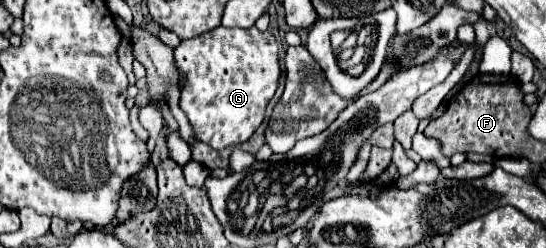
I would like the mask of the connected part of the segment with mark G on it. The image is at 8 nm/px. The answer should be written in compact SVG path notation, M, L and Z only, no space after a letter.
M217 27L203 37L181 41L173 57L179 73L185 77L181 109L189 117L195 137L217 151L245 143L261 125L265 107L279 83L281 69L275 37L257 27Z

